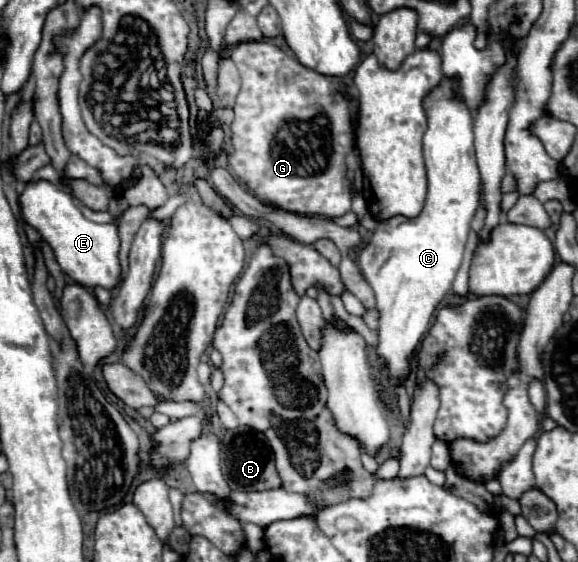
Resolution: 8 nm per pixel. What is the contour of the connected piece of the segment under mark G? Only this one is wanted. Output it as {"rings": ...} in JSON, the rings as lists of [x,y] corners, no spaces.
{"rings":[[[262,40],[262,42],[242,42],[238,44],[232,54],[230,54],[232,62],[236,64],[240,76],[242,76],[242,90],[236,98],[234,104],[234,122],[230,126],[230,138],[232,138],[232,146],[234,152],[228,156],[228,166],[230,172],[234,174],[234,178],[246,186],[260,202],[274,206],[274,208],[282,208],[300,216],[326,216],[326,218],[336,218],[336,216],[344,216],[346,212],[350,212],[352,206],[352,192],[350,192],[350,182],[346,178],[346,154],[352,150],[354,146],[354,132],[352,132],[352,122],[350,122],[350,112],[348,112],[348,104],[346,98],[334,88],[334,84],[318,74],[316,70],[310,70],[306,66],[302,66],[298,60],[290,58],[286,52],[282,52],[280,48],[276,48],[274,44]]]}

